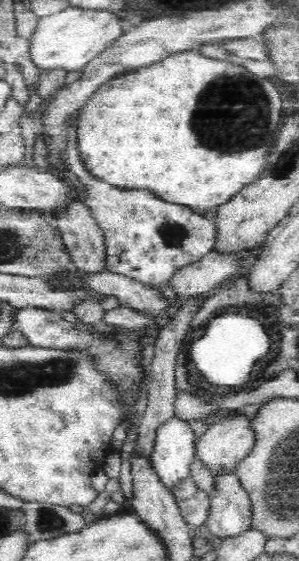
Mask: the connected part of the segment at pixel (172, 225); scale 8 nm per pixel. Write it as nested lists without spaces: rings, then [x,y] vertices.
[[[80,110],[66,114],[64,118],[63,143],[55,152],[55,162],[74,174],[80,184],[87,188],[87,206],[92,213],[92,218],[104,233],[106,243],[106,254],[108,255],[108,271],[114,274],[129,276],[130,278],[142,281],[147,285],[159,287],[178,268],[188,263],[200,260],[208,254],[213,245],[213,221],[204,218],[193,209],[168,202],[159,194],[150,189],[127,189],[114,186],[111,182],[105,181],[88,170],[84,164],[83,154],[79,149],[78,124]]]

